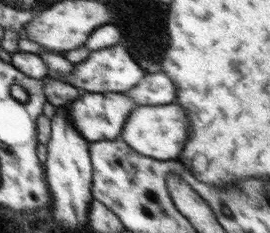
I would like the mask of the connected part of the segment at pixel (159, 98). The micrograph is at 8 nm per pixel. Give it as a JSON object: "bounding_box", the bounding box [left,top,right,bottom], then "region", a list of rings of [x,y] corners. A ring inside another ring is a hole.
{"bounding_box":[129,73,175,105],"region":[[[165,73],[145,75],[143,83],[129,89],[129,95],[137,105],[167,105],[175,101],[175,87]]]}

